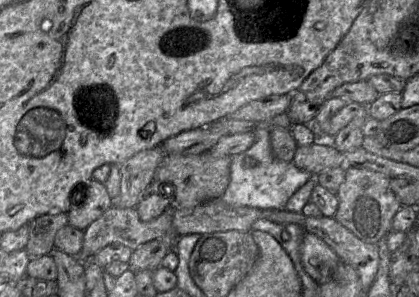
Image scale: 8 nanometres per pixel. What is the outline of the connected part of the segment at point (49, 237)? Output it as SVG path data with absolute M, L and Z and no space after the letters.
M67 212L47 213L33 219L29 224L29 238L25 250L31 258L51 253L59 229L68 225Z

